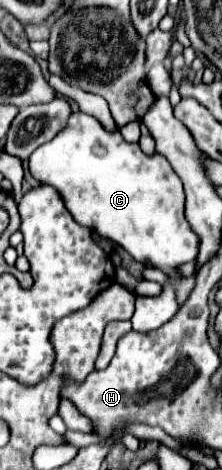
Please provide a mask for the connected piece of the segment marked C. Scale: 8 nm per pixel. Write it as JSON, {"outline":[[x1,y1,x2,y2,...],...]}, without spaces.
{"outline":[[81,111,73,113,71,121,67,121,67,129,63,129,59,137,31,153,29,169,33,177,39,179,39,183,53,185,61,193,67,211,79,225,115,241,133,259,161,269,171,281,181,281,183,275,179,273,179,267,197,259,201,241,185,219,183,185,177,173,171,169,169,161,157,151,151,155,143,153,137,143,127,143,121,133,107,133,95,117]]}

